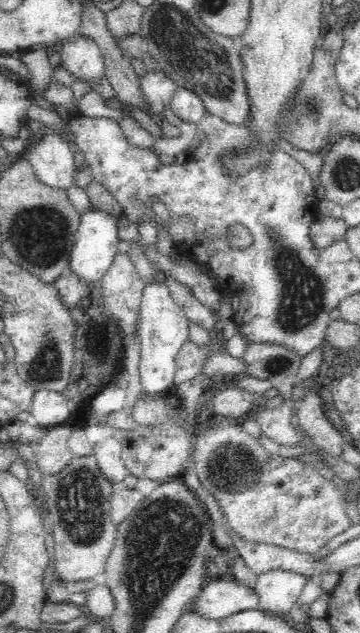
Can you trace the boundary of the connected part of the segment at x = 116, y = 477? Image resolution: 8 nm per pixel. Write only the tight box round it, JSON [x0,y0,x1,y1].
[93,438,128,484]

